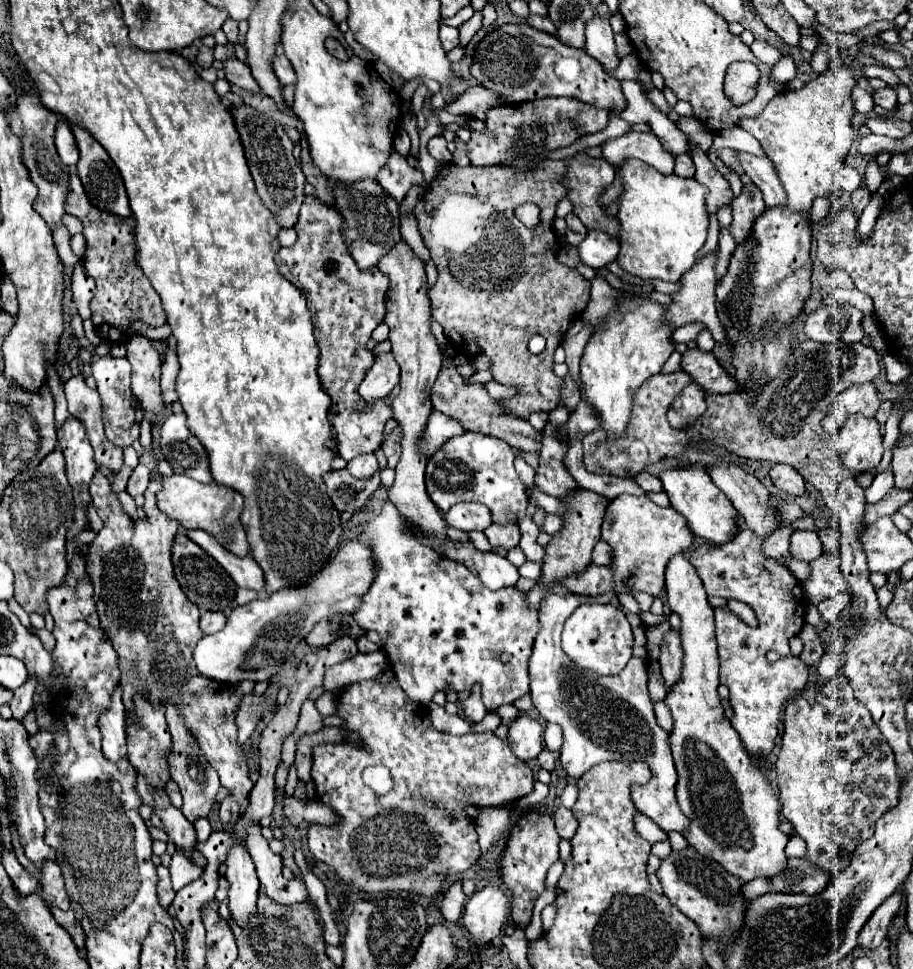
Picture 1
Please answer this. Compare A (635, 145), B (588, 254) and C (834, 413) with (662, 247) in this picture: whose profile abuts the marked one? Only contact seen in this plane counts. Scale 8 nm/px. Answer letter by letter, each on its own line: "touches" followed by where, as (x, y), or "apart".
A: touches (645, 163)
B: touches (619, 248)
C: apart

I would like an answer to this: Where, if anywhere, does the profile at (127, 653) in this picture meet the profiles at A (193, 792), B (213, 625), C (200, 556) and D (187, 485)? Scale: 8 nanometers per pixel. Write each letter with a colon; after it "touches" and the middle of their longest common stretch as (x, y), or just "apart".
A: touches (197, 742)
B: touches (199, 624)
C: touches (177, 578)
D: touches (163, 511)

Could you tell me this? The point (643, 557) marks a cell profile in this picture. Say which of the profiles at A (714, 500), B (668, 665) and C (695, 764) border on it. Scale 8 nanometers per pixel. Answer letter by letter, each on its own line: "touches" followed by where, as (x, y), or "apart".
A: touches (684, 518)
B: apart
C: touches (669, 562)

